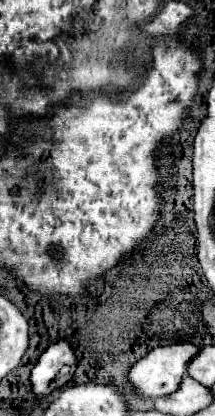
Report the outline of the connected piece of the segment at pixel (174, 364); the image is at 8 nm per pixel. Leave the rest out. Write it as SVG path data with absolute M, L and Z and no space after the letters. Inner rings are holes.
M189 342L153 348L131 366L127 372L127 382L141 398L167 396L179 388L187 364L197 352L199 348Z

